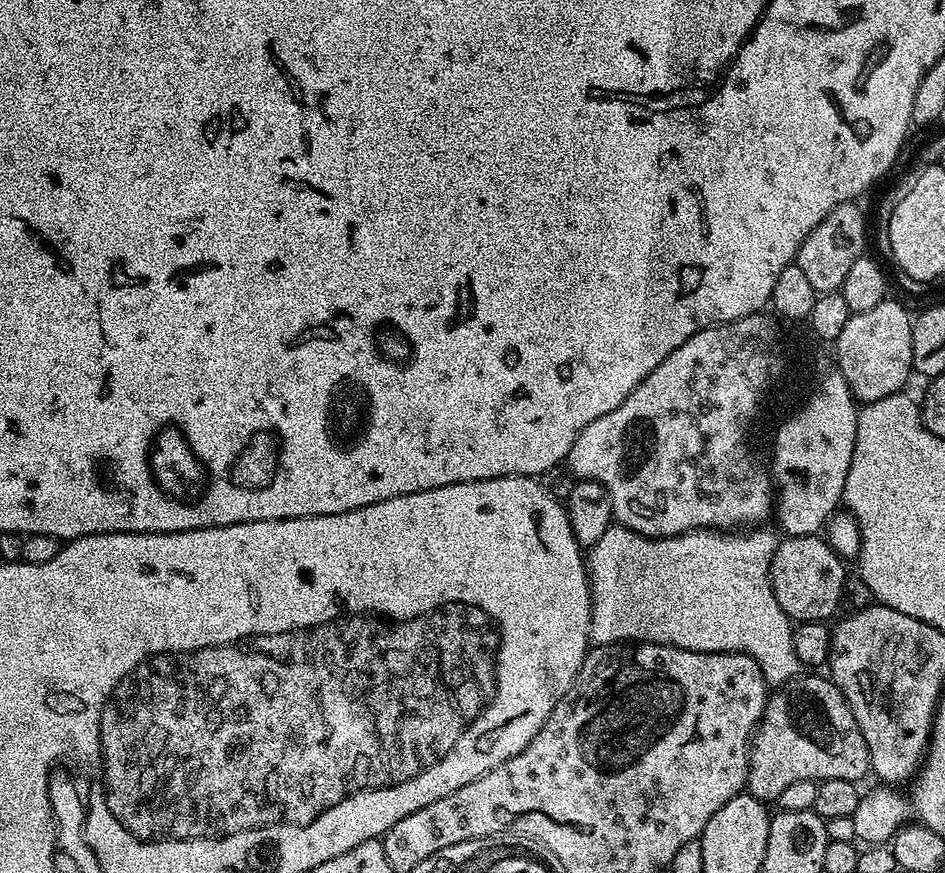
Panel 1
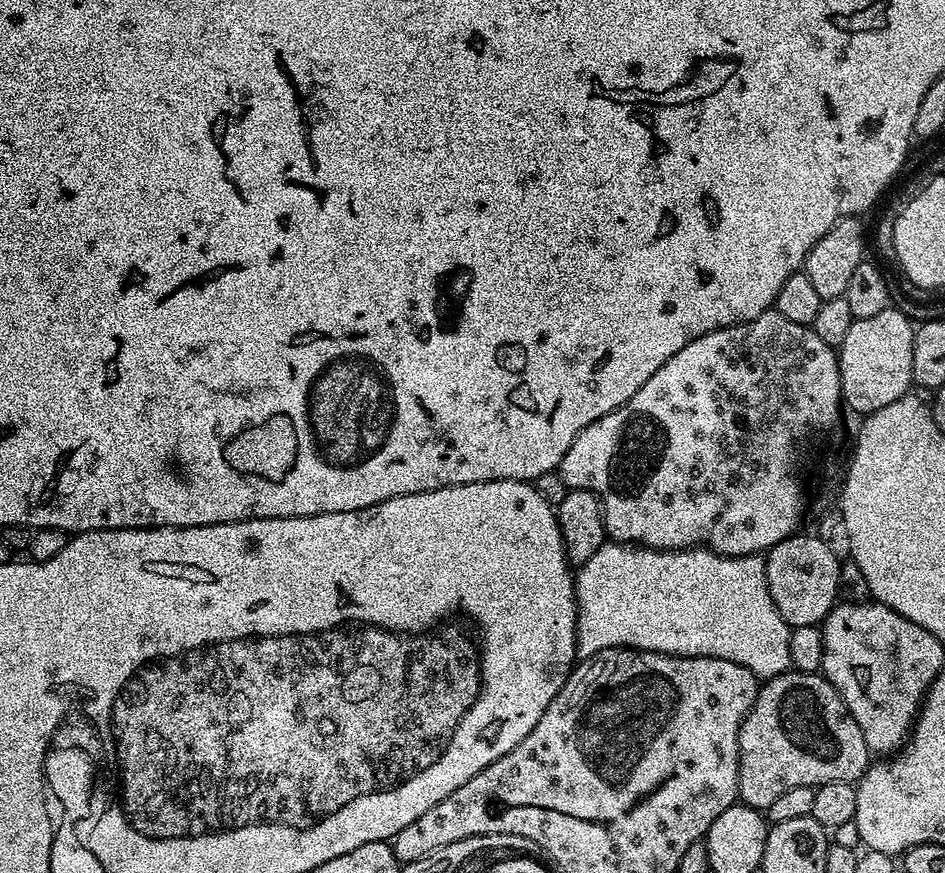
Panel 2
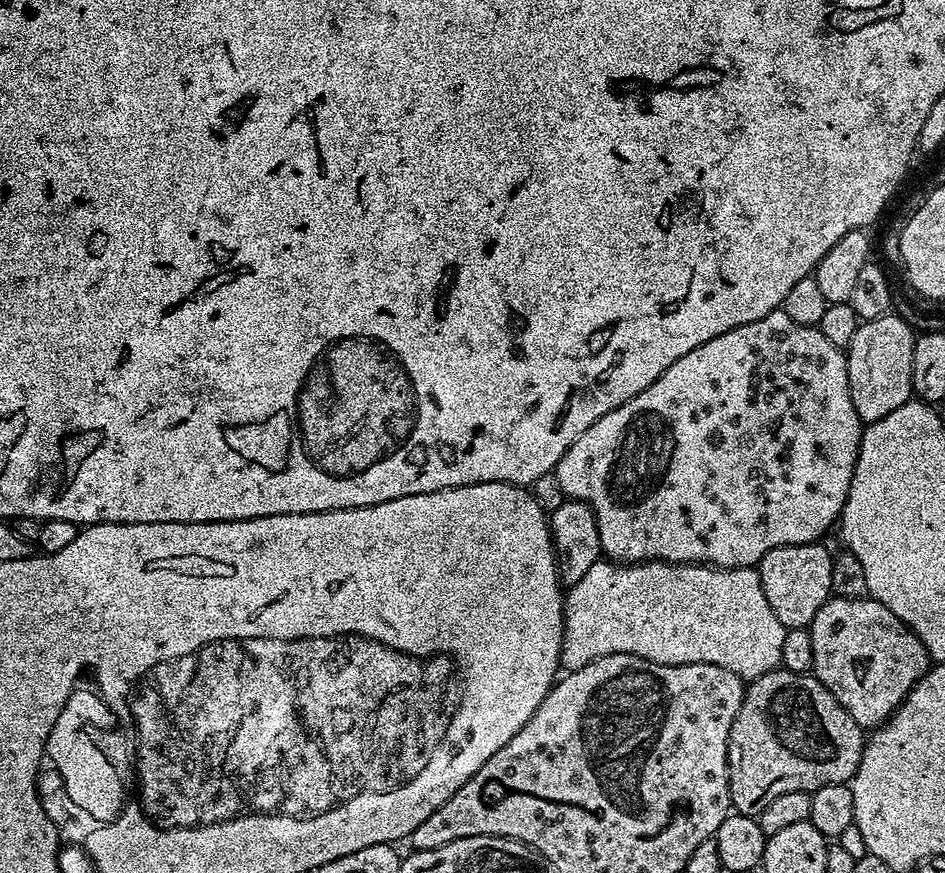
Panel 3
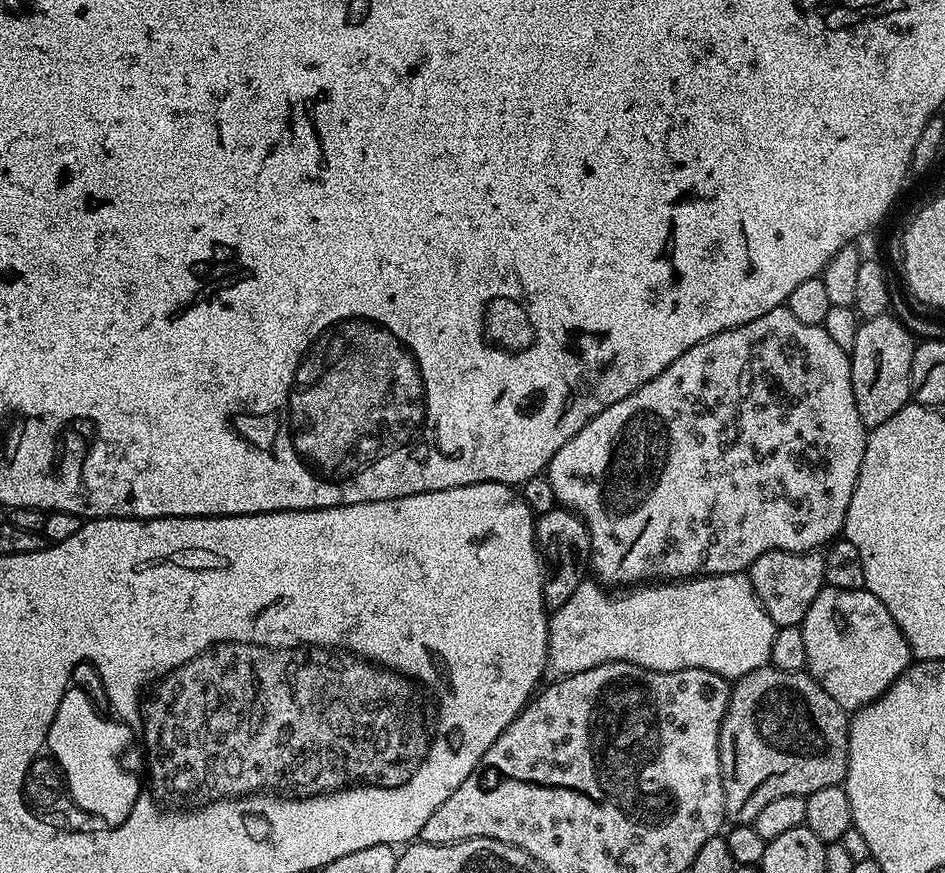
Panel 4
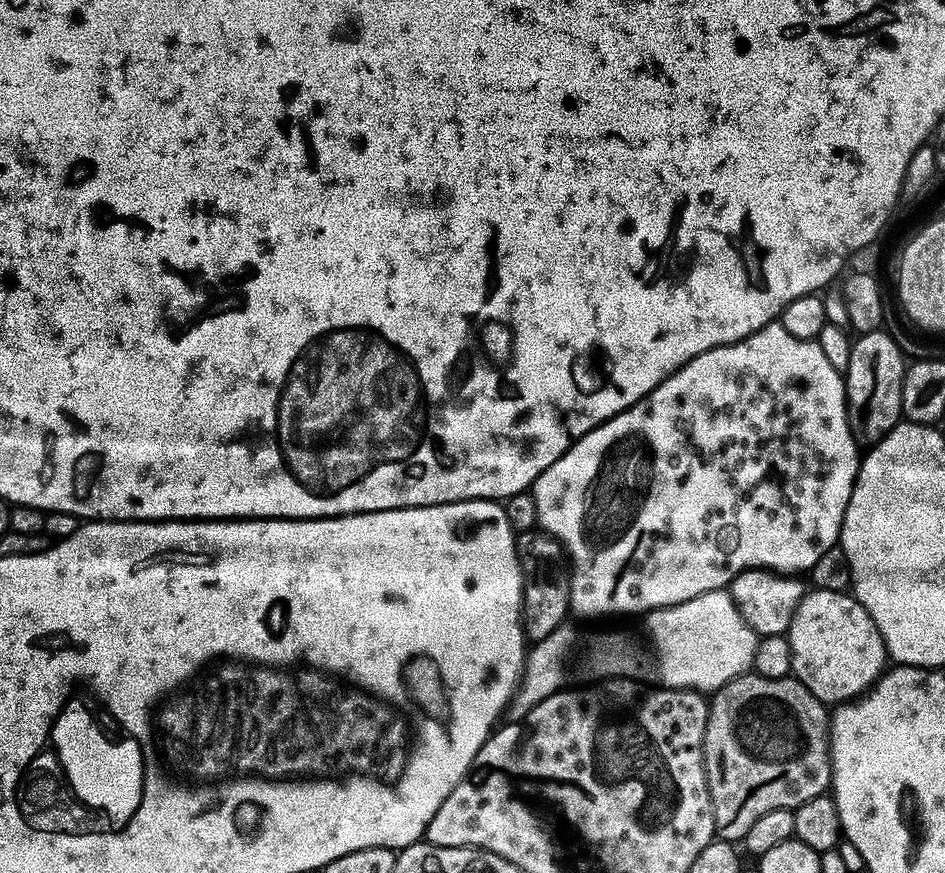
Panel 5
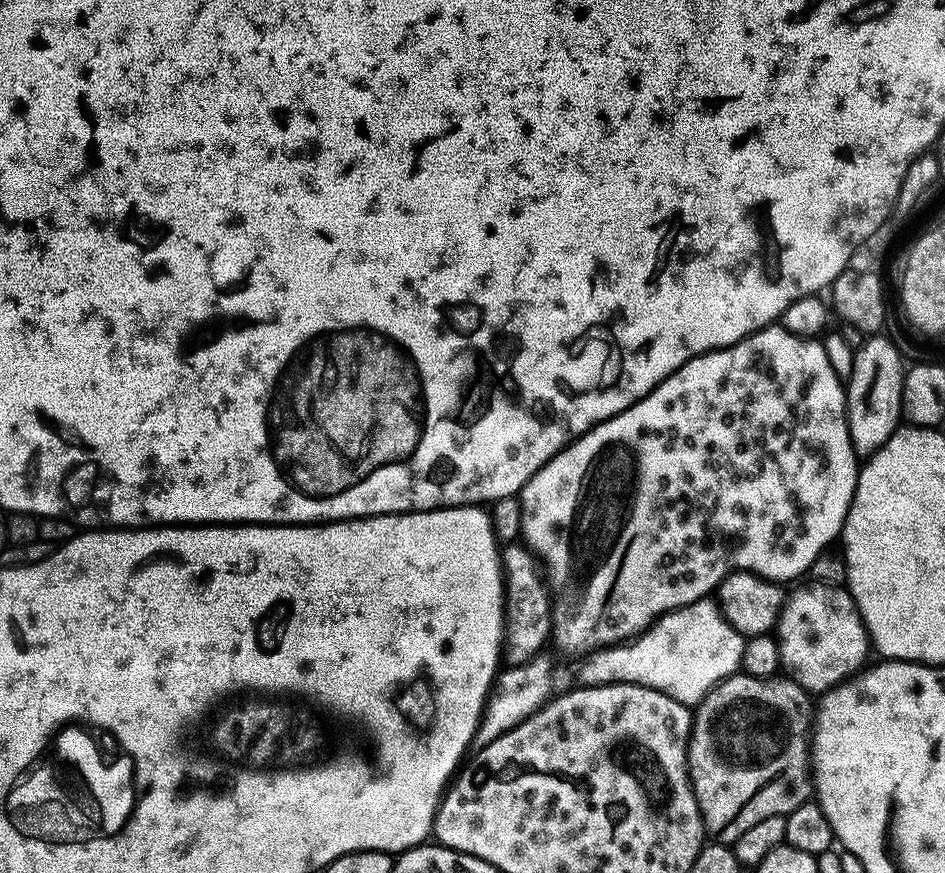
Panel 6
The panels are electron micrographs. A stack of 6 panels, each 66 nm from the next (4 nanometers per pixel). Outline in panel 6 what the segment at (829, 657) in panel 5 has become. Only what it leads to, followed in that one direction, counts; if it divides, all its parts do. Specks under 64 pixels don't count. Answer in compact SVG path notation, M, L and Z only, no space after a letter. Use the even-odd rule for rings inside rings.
M812 584L808 588L800 588L791 593L778 621L778 643L780 649L780 663L783 671L791 679L804 687L809 694L825 694L834 688L839 688L849 678L855 677L864 663L867 665L870 641L868 631L852 601L852 595L844 588L827 588L821 584Z

